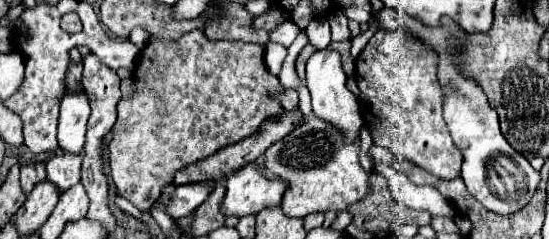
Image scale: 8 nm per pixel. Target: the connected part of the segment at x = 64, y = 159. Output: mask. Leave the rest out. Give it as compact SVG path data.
M63 153L63 155L53 155L47 161L47 177L59 187L61 193L79 181L81 157L83 157L81 153Z

